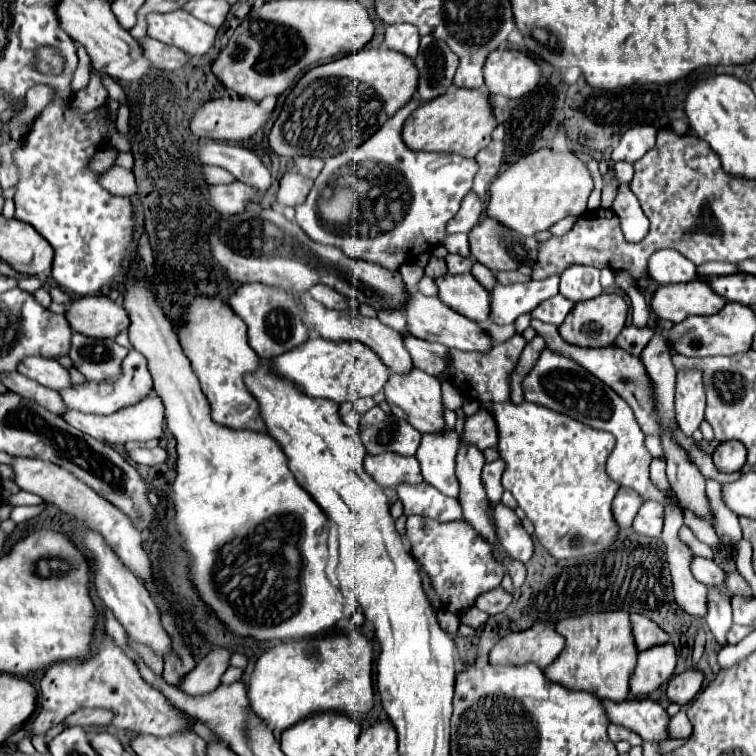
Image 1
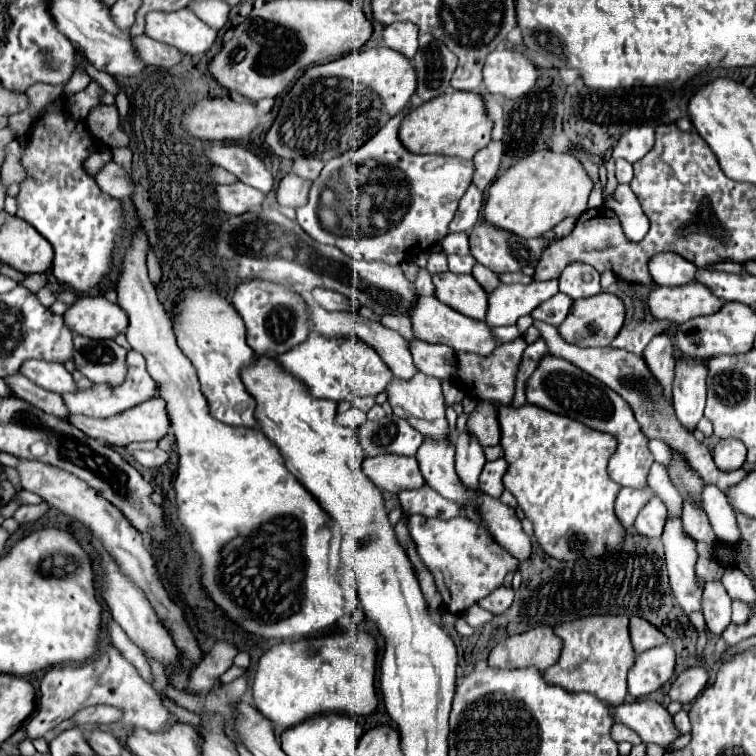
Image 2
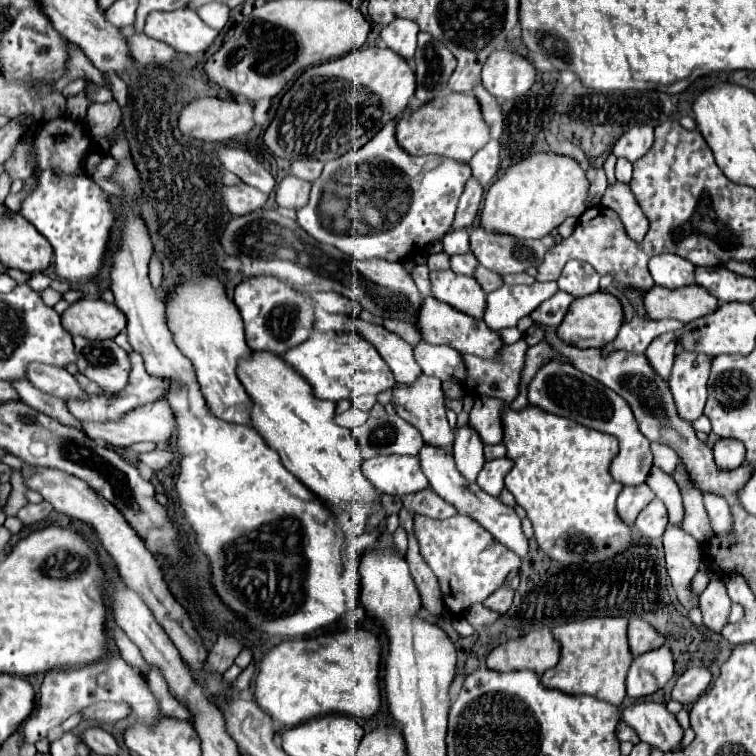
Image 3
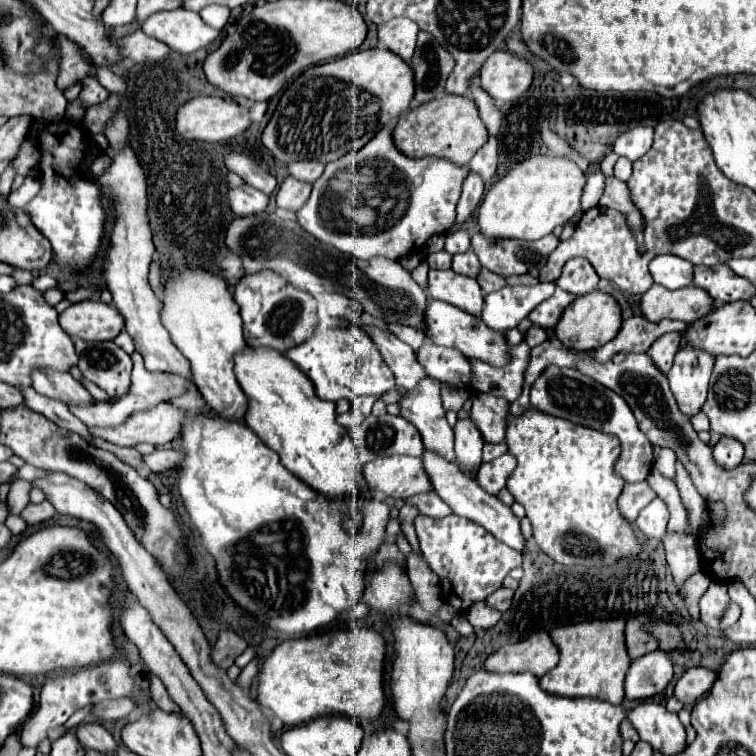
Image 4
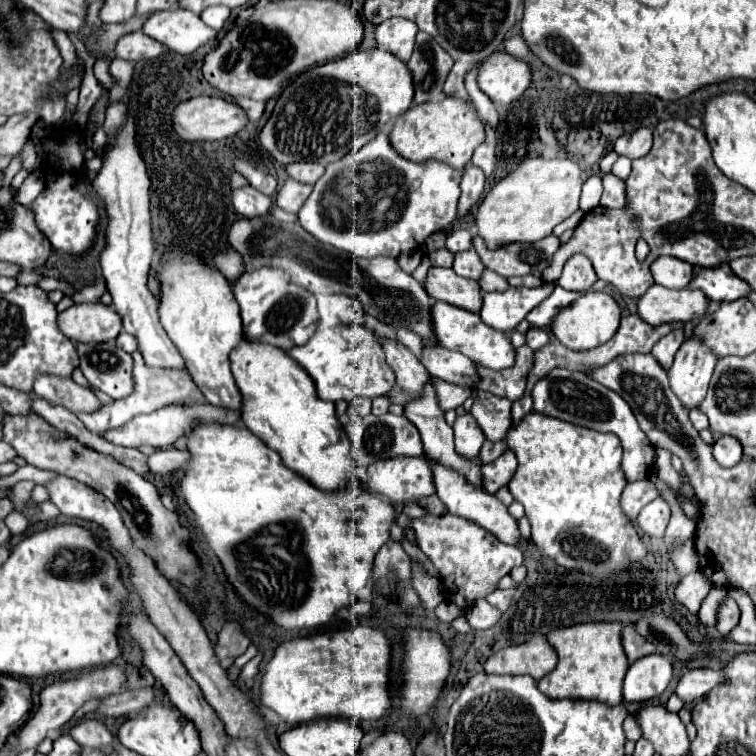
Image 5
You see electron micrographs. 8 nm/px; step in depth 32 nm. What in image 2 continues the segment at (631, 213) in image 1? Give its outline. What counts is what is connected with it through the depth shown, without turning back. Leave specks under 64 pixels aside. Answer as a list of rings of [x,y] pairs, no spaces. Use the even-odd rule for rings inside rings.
[[[618,184],[614,196],[608,200],[608,208],[620,218],[622,230],[628,240],[640,242],[648,232],[648,218],[644,216],[638,198],[628,184]]]

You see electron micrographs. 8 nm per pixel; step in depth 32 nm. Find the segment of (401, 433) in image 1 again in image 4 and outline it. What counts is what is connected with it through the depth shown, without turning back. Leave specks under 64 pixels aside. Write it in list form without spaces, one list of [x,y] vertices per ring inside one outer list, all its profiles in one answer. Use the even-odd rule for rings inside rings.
[[[392,414],[366,416],[360,426],[350,428],[350,436],[360,450],[360,464],[394,454],[420,456],[424,450],[418,430],[408,420]]]

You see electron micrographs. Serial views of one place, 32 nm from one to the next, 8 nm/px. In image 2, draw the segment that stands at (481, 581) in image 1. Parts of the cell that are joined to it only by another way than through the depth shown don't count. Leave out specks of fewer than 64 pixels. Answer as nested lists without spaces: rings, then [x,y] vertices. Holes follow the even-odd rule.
[[[410,516],[408,532],[420,560],[434,576],[436,588],[444,600],[444,608],[456,616],[496,590],[502,584],[504,576],[512,570],[512,562],[518,562],[496,542],[492,542],[492,538],[484,534],[484,530],[476,530],[476,526],[472,526],[472,522],[468,522],[468,518],[464,516],[452,520]]]

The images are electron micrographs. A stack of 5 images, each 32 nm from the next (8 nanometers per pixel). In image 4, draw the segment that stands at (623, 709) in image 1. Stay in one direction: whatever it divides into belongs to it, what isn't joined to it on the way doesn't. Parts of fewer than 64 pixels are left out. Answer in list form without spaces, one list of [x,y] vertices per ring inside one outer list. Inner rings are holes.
[[[642,702],[632,710],[626,710],[626,720],[638,730],[640,740],[648,742],[662,754],[678,754],[686,746],[686,732],[678,716],[668,712],[662,704]]]

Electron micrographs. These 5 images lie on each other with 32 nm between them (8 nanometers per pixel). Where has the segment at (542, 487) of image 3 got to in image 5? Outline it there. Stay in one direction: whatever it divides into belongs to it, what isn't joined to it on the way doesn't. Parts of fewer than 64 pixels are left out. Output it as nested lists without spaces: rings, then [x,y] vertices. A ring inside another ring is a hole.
[[[530,412],[516,426],[510,426],[506,444],[518,458],[518,470],[508,482],[508,490],[514,500],[524,506],[532,526],[532,540],[548,558],[564,568],[578,568],[598,576],[622,570],[630,562],[642,562],[646,548],[618,502],[626,478],[620,474],[622,446],[614,434],[596,432],[540,412]]]

